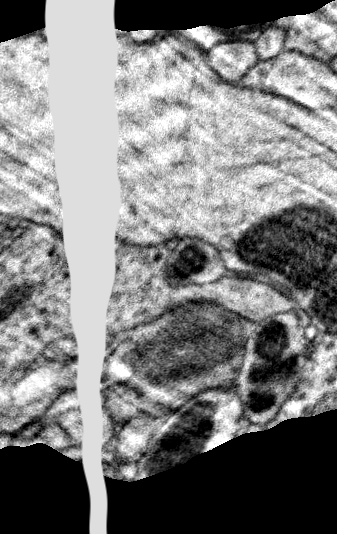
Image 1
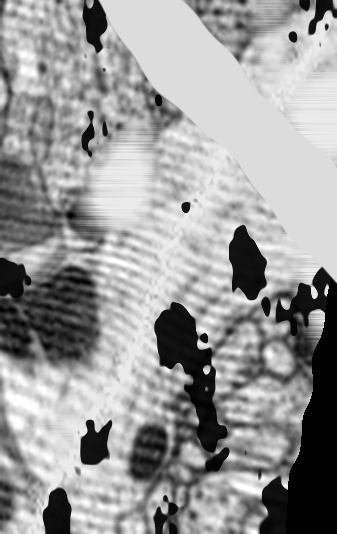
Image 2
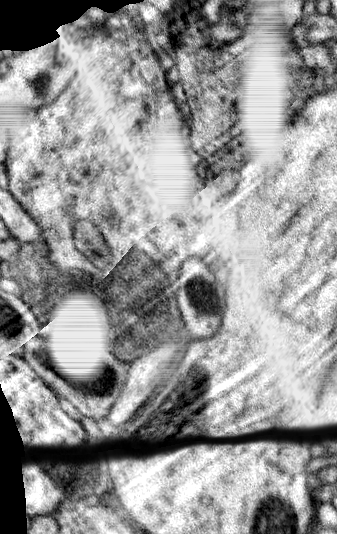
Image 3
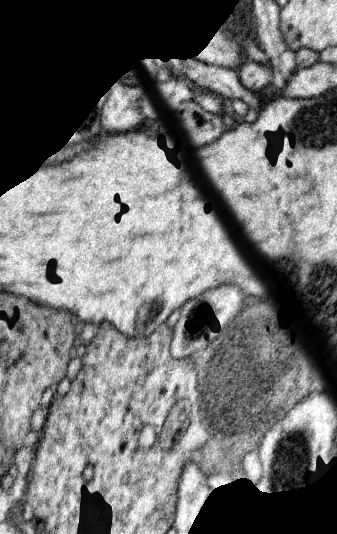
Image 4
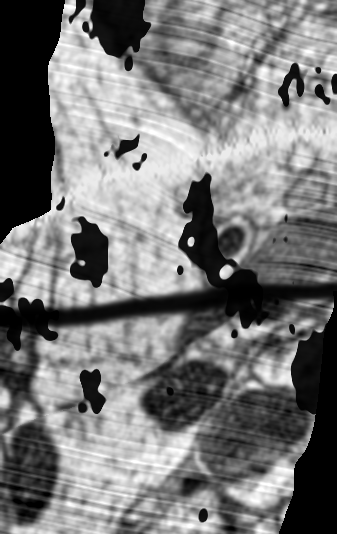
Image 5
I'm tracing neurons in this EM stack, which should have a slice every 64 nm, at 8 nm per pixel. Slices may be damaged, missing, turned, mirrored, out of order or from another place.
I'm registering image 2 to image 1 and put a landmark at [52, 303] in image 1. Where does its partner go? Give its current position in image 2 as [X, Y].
[81, 123]

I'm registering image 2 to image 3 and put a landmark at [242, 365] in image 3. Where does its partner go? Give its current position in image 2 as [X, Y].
[128, 280]

